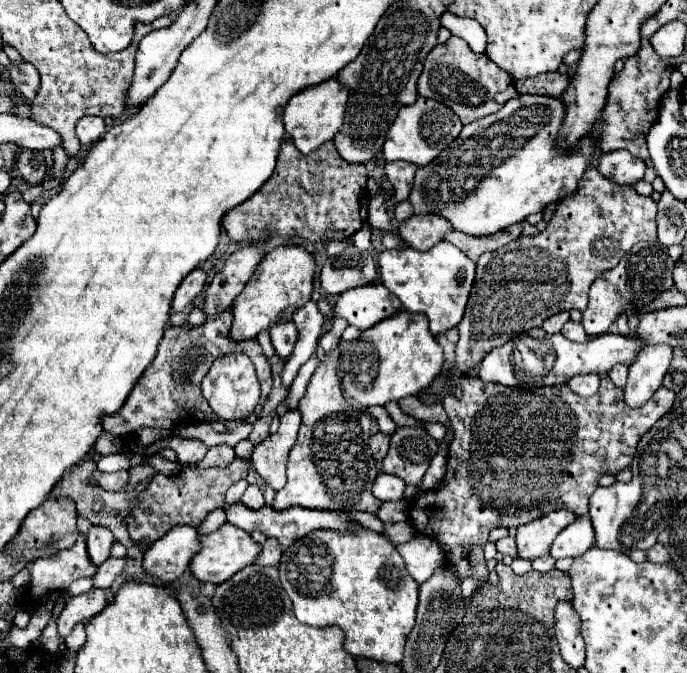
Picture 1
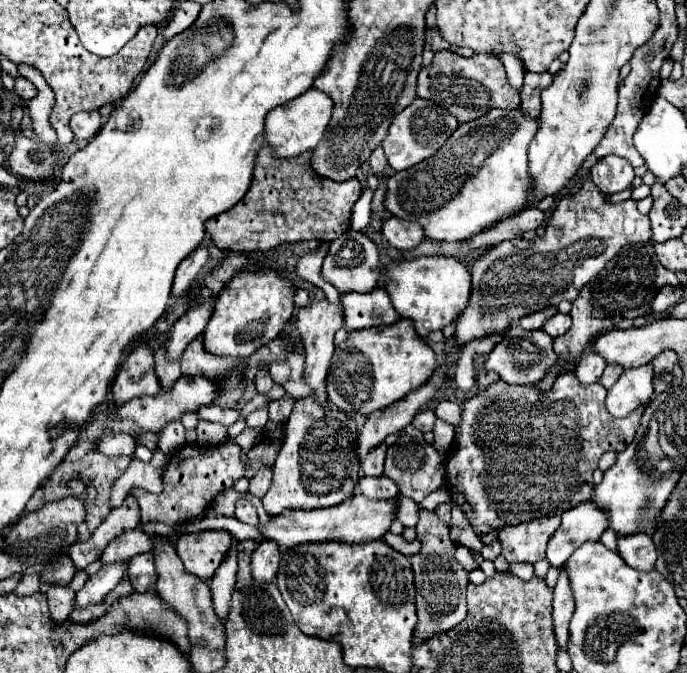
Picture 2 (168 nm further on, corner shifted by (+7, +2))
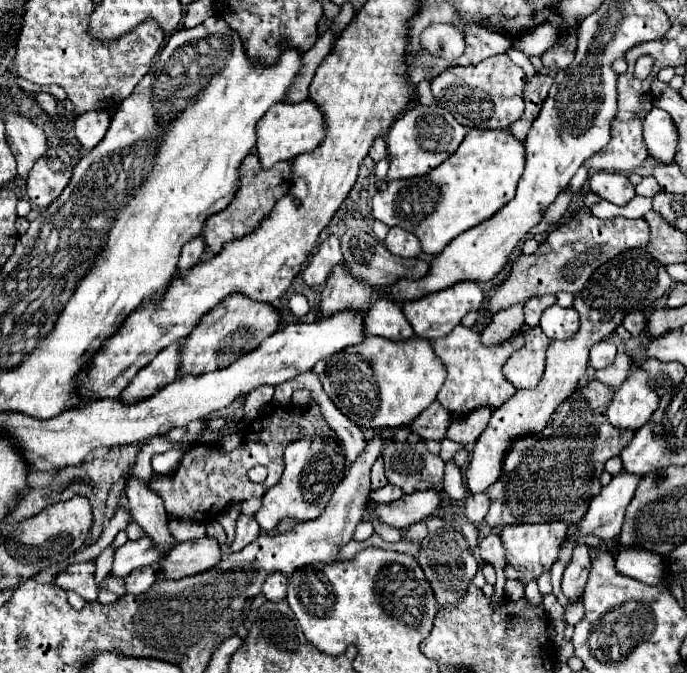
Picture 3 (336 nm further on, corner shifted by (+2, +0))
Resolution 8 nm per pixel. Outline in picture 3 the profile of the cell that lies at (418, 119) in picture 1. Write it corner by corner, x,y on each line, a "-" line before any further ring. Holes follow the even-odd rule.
414,106
414,110
404,112
390,128
386,142
388,142
388,156
390,156
390,170
386,174
388,180
404,180
428,174
436,166
440,166
450,154
454,154
468,134
468,128
458,124
454,116
440,108
440,106

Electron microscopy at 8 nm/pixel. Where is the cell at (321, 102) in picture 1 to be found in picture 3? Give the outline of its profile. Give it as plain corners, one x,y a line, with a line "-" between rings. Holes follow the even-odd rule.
304,100
300,104
280,102
278,106
272,106
258,120
258,126
256,126
256,134
258,134
256,154
260,158
260,166
262,168
272,168
276,162
292,160
302,152
314,150
326,134
326,126
322,122
324,122
324,116
320,114
318,106
312,100

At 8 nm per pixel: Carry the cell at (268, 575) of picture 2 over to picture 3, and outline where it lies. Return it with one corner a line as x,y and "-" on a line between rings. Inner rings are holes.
274,572
266,578
262,586
262,594
272,602
280,602
286,598
286,588
288,588
288,578
280,572

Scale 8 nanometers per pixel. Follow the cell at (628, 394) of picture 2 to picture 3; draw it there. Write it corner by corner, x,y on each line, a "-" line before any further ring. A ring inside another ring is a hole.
636,368
616,390
608,406
608,420
620,430
638,430
650,420
656,408
658,396
648,386
648,374

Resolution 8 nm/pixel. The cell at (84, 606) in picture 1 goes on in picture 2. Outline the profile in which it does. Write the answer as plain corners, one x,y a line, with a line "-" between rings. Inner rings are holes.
109,564
103,566
95,576
91,576
85,586
75,594
75,608
87,608
103,602
103,598
117,586
123,578
127,564

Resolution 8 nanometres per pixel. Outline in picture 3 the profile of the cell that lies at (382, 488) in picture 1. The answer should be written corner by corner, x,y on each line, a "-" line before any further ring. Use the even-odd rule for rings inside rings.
388,484
388,486
384,486
384,488
380,488
380,490
376,490
376,492
370,494
370,498
372,498
374,502
378,502
378,504
396,502
396,500
402,498
402,496
404,496
404,492
398,490
398,486
392,486
392,484

